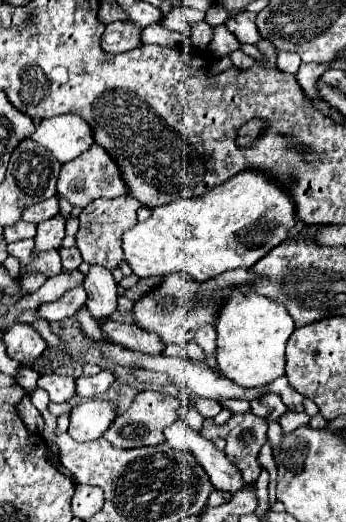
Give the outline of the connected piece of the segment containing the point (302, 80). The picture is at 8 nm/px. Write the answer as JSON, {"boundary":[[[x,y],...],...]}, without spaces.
{"boundary":[[[301,64],[295,78],[307,96],[311,96],[311,98],[319,96],[315,90],[315,78],[319,78],[327,68],[329,68],[329,64]]]}

